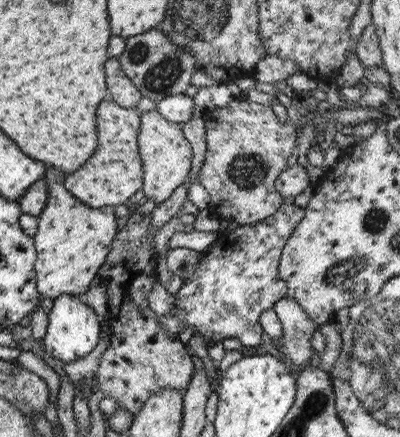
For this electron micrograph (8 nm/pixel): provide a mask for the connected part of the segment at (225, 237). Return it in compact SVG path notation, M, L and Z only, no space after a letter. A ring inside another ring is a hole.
M286 201L264 221L219 233L199 255L197 269L191 271L191 275L182 280L179 290L173 293L175 301L171 311L157 315L157 326L173 340L179 338L181 324L185 324L191 326L191 334L199 334L207 345L224 338L237 338L250 348L259 344L263 333L259 315L286 296L287 288L277 276L277 265L287 237L303 214L303 208Z

